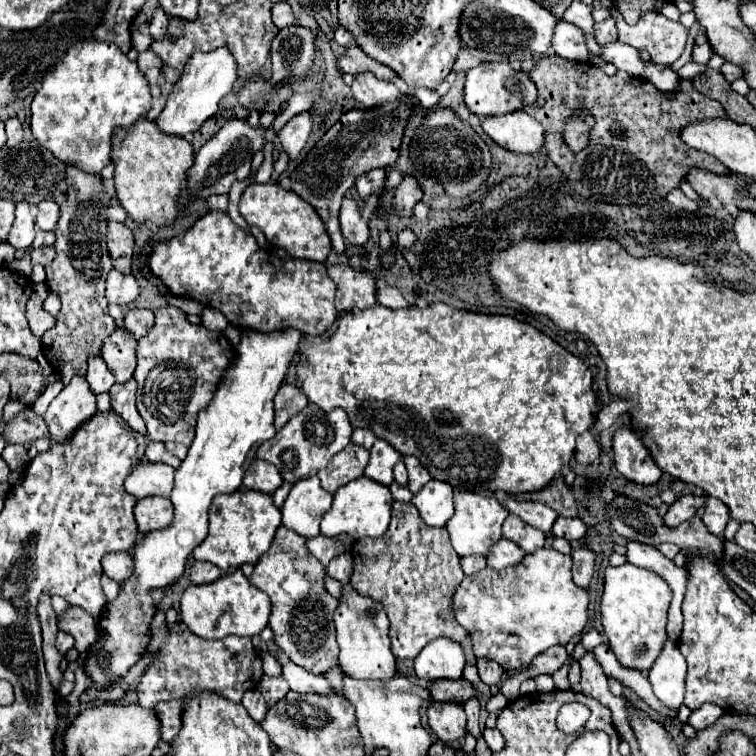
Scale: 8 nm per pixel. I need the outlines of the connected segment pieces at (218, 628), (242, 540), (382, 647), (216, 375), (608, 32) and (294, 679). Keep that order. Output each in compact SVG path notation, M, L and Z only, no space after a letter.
M236 570L234 574L228 574L228 576L212 582L212 584L188 586L182 594L182 600L180 600L180 616L182 616L182 622L200 638L214 638L216 640L216 638L226 638L230 634L234 634L234 636L256 636L268 626L270 598L262 590L252 586L250 580L242 574L242 570Z
M236 490L232 494L220 494L210 506L210 532L206 540L194 550L196 560L212 562L220 570L236 570L242 564L256 564L258 558L270 548L276 528L282 522L280 510L274 506L272 496L254 490Z
M350 584L342 588L342 600L334 614L336 636L340 646L338 668L350 678L358 680L388 680L396 674L396 658L390 652L390 622L380 602L360 596Z
M168 306L156 310L154 316L154 328L138 340L136 348L136 406L148 426L148 440L190 446L194 440L196 416L210 404L228 364L232 364L234 346L222 332L206 330L202 324L190 324L182 310Z
M606 18L604 22L594 24L594 36L596 36L598 44L606 44L606 42L616 40L618 38L618 34L616 34L616 22L612 18Z
M294 662L282 664L282 676L288 682L290 690L294 690L294 692L300 692L300 694L312 692L312 694L322 694L322 696L334 694L334 690L330 688L330 684L324 676L310 674L302 666L296 666Z

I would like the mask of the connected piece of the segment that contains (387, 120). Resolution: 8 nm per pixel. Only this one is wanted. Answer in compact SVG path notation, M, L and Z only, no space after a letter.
M406 94L406 100L402 102L388 102L370 110L366 108L348 110L320 138L320 142L308 152L308 156L294 168L292 192L296 192L300 198L304 198L308 204L316 208L318 216L326 224L326 230L330 234L336 254L344 254L346 250L344 236L340 234L340 222L338 222L342 196L354 186L354 180L360 174L372 168L384 168L396 162L404 128L414 114L414 106L416 106L414 94Z

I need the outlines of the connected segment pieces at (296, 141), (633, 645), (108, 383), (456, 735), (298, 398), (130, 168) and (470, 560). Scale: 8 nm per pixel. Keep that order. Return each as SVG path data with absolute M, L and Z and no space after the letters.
M302 112L298 116L294 116L278 134L280 142L282 142L282 150L288 154L290 160L296 160L298 154L302 152L306 140L308 140L308 134L310 134L310 128L312 128L312 120L310 120L310 114L308 112Z
M628 562L604 570L604 592L600 600L602 634L622 666L640 672L650 670L666 640L666 612L670 600L672 592L668 584L650 570L642 570Z
M94 356L88 360L88 374L86 374L86 382L90 386L90 390L94 394L102 394L108 392L114 384L114 376L108 370L106 362L100 356Z
M432 702L426 710L428 724L438 740L450 744L466 736L466 712L454 702Z
M282 384L274 398L274 410L276 410L274 426L276 426L276 430L280 430L292 416L302 412L306 406L308 406L306 394L302 394L294 384Z
M142 116L130 128L116 128L110 158L114 164L116 198L130 218L138 224L144 224L146 220L152 220L156 226L166 226L166 222L172 224L178 216L176 198L180 188L184 188L184 176L192 166L192 144L186 138L168 138L168 134L160 134L156 122Z
M464 556L460 558L460 566L464 570L464 574L478 574L480 570L486 568L486 558L484 556Z

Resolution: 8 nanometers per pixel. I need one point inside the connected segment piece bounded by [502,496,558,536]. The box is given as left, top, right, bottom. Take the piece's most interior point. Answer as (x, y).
(539, 515)

